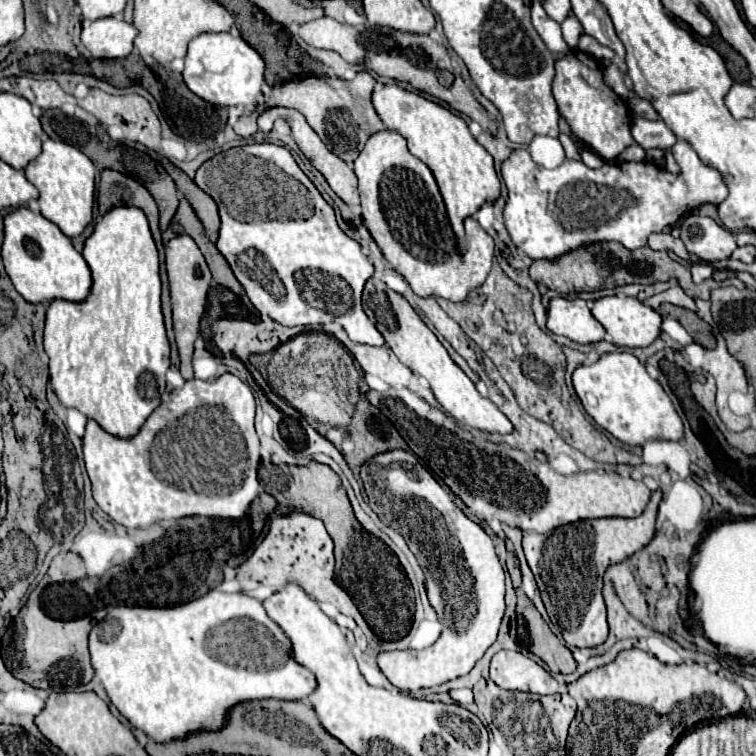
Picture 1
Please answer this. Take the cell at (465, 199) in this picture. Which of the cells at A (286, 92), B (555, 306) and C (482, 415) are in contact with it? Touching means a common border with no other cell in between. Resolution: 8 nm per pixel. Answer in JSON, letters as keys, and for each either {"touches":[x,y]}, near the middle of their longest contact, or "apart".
{"A":{"touches":[375,110]},"B":"apart","C":"apart"}

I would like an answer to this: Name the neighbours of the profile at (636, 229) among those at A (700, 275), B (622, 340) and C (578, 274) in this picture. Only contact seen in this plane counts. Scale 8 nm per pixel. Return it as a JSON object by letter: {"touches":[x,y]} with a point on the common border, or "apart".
{"A":"apart","B":"apart","C":{"touches":[592,243]}}

